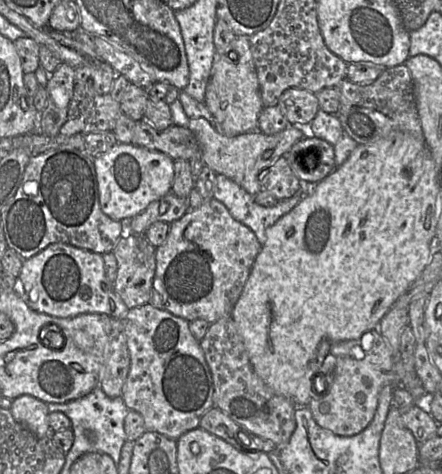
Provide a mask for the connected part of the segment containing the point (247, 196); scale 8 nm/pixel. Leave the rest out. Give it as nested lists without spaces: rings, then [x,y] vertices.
[[[217,174],[214,197],[223,203],[232,217],[250,228],[259,243],[266,241],[266,229],[289,213],[307,192],[300,190],[292,197],[280,200],[275,206],[261,206],[254,200],[254,195],[247,192],[228,177]]]

